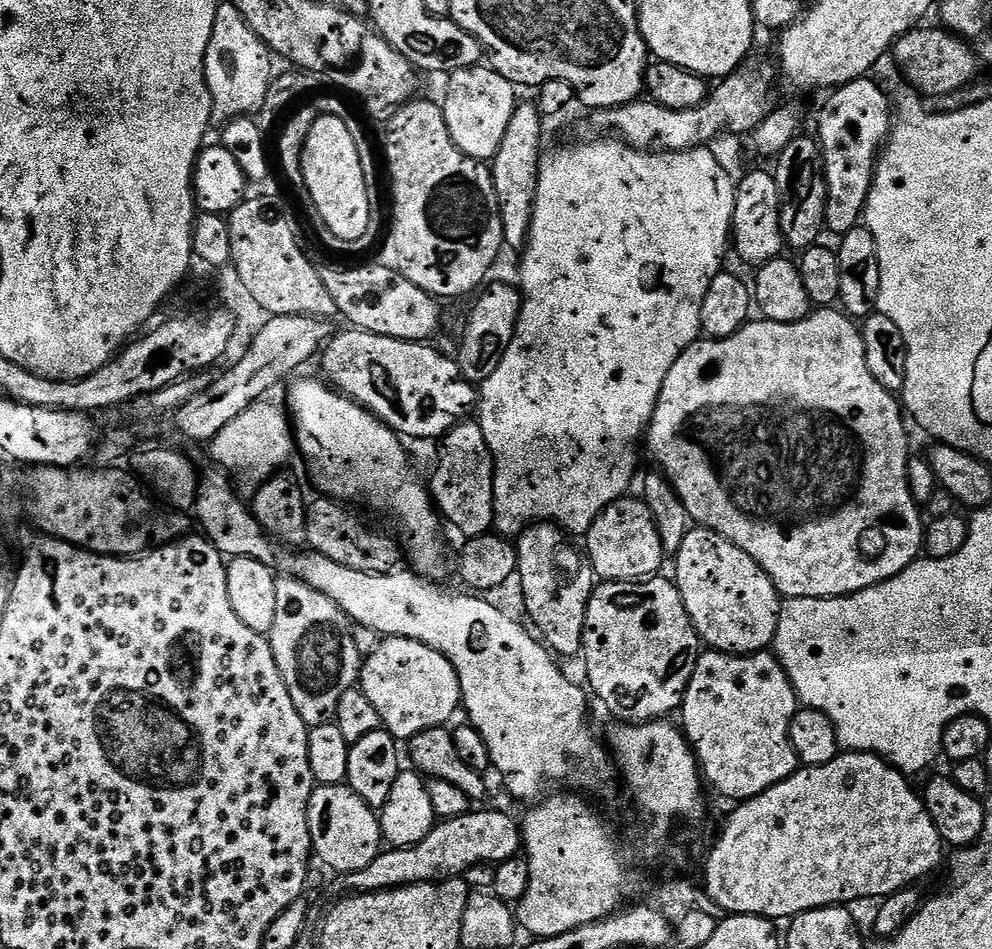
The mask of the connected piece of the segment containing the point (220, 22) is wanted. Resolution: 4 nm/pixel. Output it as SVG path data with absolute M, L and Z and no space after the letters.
M230 2L219 5L214 14L214 30L210 34L210 46L206 46L204 73L212 95L212 107L224 118L252 116L259 113L266 102L268 87L274 77L273 57L267 46L246 26L246 18Z

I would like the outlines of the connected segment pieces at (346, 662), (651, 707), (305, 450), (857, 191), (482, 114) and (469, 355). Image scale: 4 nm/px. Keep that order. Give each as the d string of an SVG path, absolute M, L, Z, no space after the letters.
M281 575L276 589L278 610L270 633L274 662L278 662L282 682L286 682L286 690L294 698L294 710L302 714L304 723L327 724L335 717L342 694L357 687L360 679L362 657L354 646L354 625L338 602L330 602L326 594L318 594L293 576Z
M657 574L651 578L643 580L609 580L597 583L592 592L592 597L586 610L586 627L584 629L584 646L582 649L582 661L584 668L588 671L587 687L617 716L620 722L647 722L649 720L662 720L671 717L671 712L681 707L686 694L686 686L694 674L694 666L698 662L702 651L702 641L696 628L692 625L692 620L688 616L686 606L682 602L682 594L671 579L663 580L663 575Z
M323 379L295 380L291 381L293 384L288 392L286 408L290 413L290 423L294 429L295 451L304 459L313 482L324 491L321 493L325 497L333 500L341 502L361 500L372 508L385 508L400 523L400 528L404 531L403 543L406 545L407 555L408 552L412 555L411 567L417 573L432 574L428 572L434 571L444 556L444 544L440 541L442 520L433 503L432 493L425 477L423 480L419 470L412 468L414 460L409 449L408 452L404 449L405 441L379 416L375 416L335 387L329 386Z
M861 78L846 82L841 88L835 89L829 96L832 97L825 102L824 109L820 112L820 136L818 135L818 143L824 157L824 181L826 182L826 190L828 191L828 205L824 208L824 226L829 233L831 231L833 232L833 237L839 238L845 236L851 228L855 228L861 223L864 207L868 205L868 195L872 189L872 180L876 177L876 165L882 155L882 149L887 145L888 137L892 135L892 129L894 127L894 104L892 108L887 94L872 81L872 78Z
M490 66L463 68L451 73L447 80L448 89L444 92L442 107L452 140L470 158L490 162L498 154L502 138L506 138L510 118L518 103L517 85L502 78L502 74L498 74Z
M491 281L480 293L462 330L456 361L463 376L470 382L481 384L494 374L505 357L505 352L513 340L517 322L520 319L523 297L512 283Z

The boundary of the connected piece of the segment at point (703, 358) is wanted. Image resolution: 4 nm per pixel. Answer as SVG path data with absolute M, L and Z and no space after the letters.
M824 306L806 319L789 324L756 318L733 336L721 340L697 340L684 351L678 362L674 362L674 366L670 366L670 374L666 374L666 382L646 433L646 444L648 440L653 458L660 463L657 464L659 471L676 487L689 517L697 525L713 528L718 535L725 536L734 546L750 554L750 558L754 558L756 565L772 579L772 585L784 598L821 600L861 592L902 574L906 566L921 559L924 547L926 520L920 517L921 505L917 504L914 494L910 494L908 485L910 451L901 401L887 392L876 381L874 374L870 374L870 366L866 366L863 331L857 325L855 328L852 325L855 323L843 311L836 310L835 307Z

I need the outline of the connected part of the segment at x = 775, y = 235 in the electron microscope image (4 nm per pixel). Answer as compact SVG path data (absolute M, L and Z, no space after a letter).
M745 171L736 184L736 205L730 233L734 252L748 264L759 266L777 259L785 251L784 235L780 225L780 191L775 175L768 172Z

